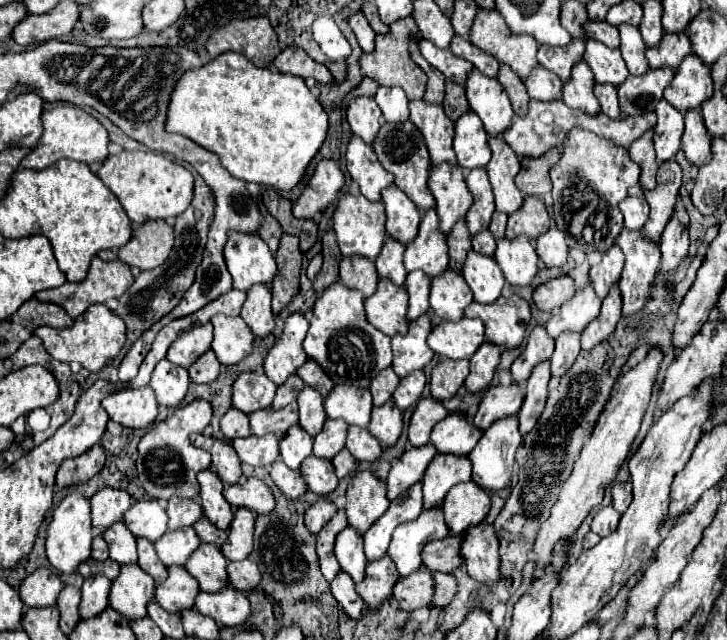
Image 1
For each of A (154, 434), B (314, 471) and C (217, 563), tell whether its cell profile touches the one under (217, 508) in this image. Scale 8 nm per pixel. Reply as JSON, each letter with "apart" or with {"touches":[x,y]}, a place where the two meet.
{"A":{"touches":[198,481]},"B":"apart","C":"apart"}

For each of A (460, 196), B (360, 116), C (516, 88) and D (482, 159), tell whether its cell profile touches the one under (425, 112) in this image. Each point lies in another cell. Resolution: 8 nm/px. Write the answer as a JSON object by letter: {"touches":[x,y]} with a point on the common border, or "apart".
{"A":{"touches":[443,162]},"B":"apart","C":"apart","D":{"touches":[452,143]}}

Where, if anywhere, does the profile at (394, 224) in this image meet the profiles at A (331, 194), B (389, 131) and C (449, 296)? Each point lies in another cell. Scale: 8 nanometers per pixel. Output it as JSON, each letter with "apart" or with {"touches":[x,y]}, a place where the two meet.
{"A":"apart","B":{"touches":[408,197]},"C":"apart"}

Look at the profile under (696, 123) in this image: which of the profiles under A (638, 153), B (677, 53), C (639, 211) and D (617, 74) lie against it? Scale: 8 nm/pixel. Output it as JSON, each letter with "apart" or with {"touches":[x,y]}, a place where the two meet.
{"A":"apart","B":"apart","C":"apart","D":"apart"}

